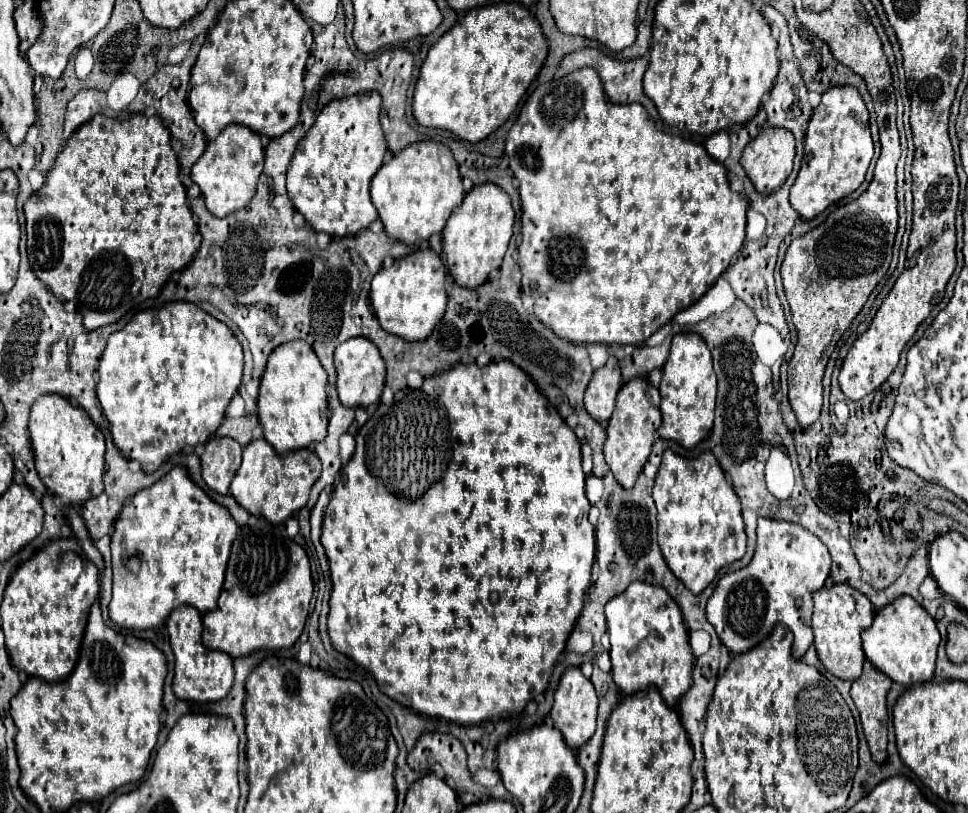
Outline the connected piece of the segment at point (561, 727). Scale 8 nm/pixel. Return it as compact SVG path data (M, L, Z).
M567 668L565 674L561 676L559 688L555 692L551 718L569 748L577 750L591 740L595 732L595 718L597 718L597 694L595 694L591 680L587 680L579 668Z

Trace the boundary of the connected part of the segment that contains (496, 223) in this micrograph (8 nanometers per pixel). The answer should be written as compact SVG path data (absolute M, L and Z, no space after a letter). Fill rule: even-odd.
M473 186L473 190L463 198L461 208L457 208L453 216L449 216L441 234L445 264L457 286L477 288L487 280L491 270L501 266L503 254L513 234L513 220L515 212L511 208L511 200L499 186Z

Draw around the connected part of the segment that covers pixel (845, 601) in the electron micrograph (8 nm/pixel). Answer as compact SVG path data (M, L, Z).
M833 584L831 588L821 588L813 594L813 632L815 632L815 650L821 664L841 680L857 680L865 662L861 648L861 630L871 626L875 618L875 608L869 598L847 584Z

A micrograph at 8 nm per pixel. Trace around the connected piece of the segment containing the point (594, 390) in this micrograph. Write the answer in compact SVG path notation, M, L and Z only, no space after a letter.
M609 356L607 364L599 370L595 370L587 390L585 390L585 410L591 418L595 418L601 424L607 424L607 420L613 414L615 408L615 396L619 388L623 386L621 370L615 356Z

